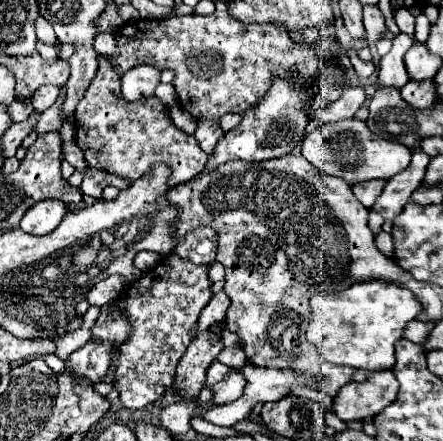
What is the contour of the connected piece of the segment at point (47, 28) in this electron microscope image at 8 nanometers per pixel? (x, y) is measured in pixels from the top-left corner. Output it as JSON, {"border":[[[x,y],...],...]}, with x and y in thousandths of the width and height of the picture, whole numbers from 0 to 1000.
{"border":[[[86,39],[86,48],[81,48],[81,79],[86,79],[86,88],[90,88],[99,102],[113,102],[113,107],[122,107],[122,98],[131,93],[131,88],[122,88],[122,66],[117,66],[117,57],[113,57],[104,43],[95,43],[95,39]]]}

